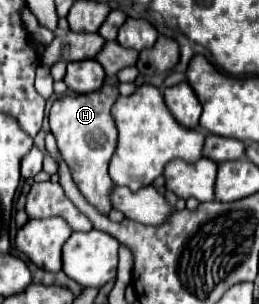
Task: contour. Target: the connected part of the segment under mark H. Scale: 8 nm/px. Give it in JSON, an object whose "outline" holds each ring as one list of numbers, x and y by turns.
{"outline":[[103,85,97,93,63,95,53,103,49,111,51,133,55,135,57,147,71,169,73,181,77,183,85,199,101,213,109,213,113,209,111,193,115,189,115,183,109,177,107,167,117,149,117,127,115,119,111,117,111,105,117,101,117,97,117,87]]}

